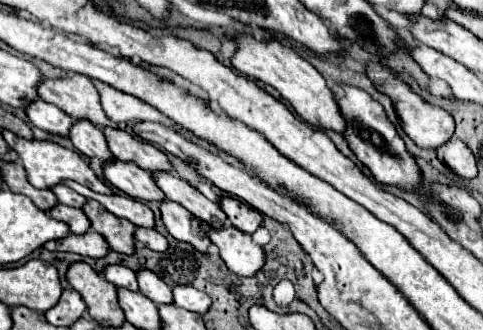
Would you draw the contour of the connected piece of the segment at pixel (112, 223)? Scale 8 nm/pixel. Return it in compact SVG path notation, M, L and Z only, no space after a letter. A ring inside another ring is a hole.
M87 199L87 203L83 205L83 211L91 221L91 229L101 233L113 251L127 253L127 255L133 253L135 225L131 221L125 221L125 219L111 215L107 209L101 209L101 205L97 205L97 201L93 201L93 199Z

